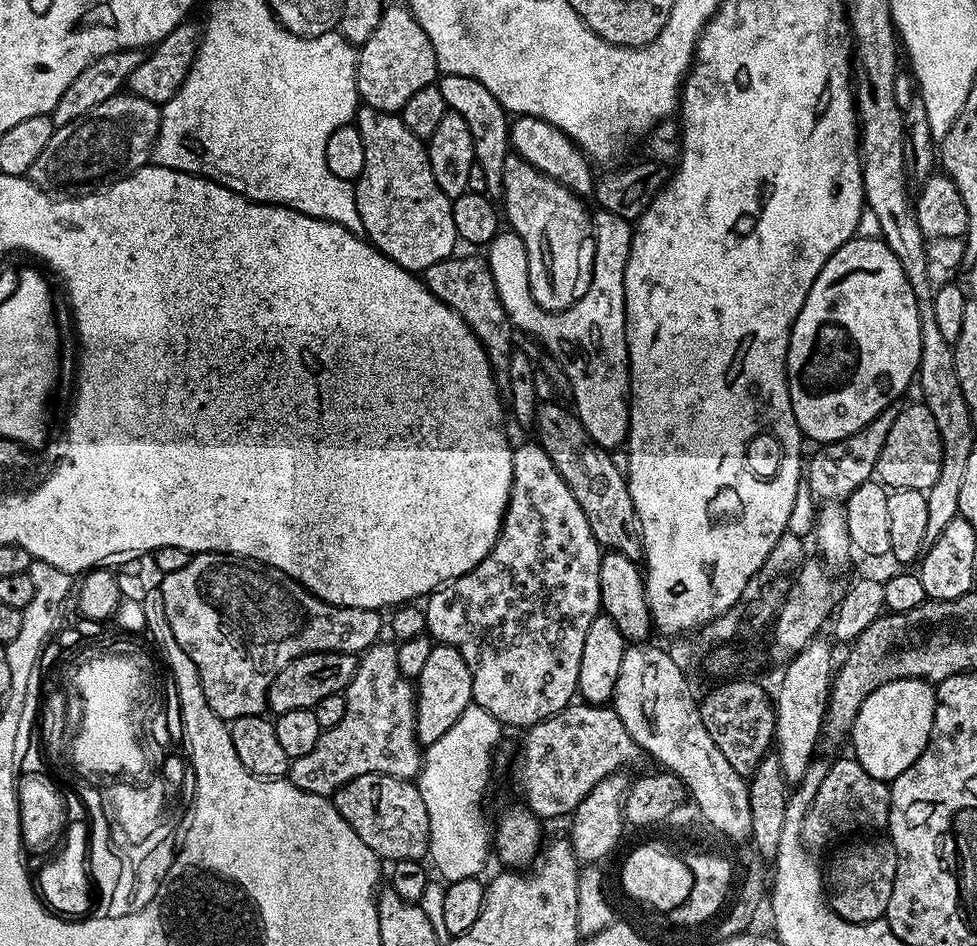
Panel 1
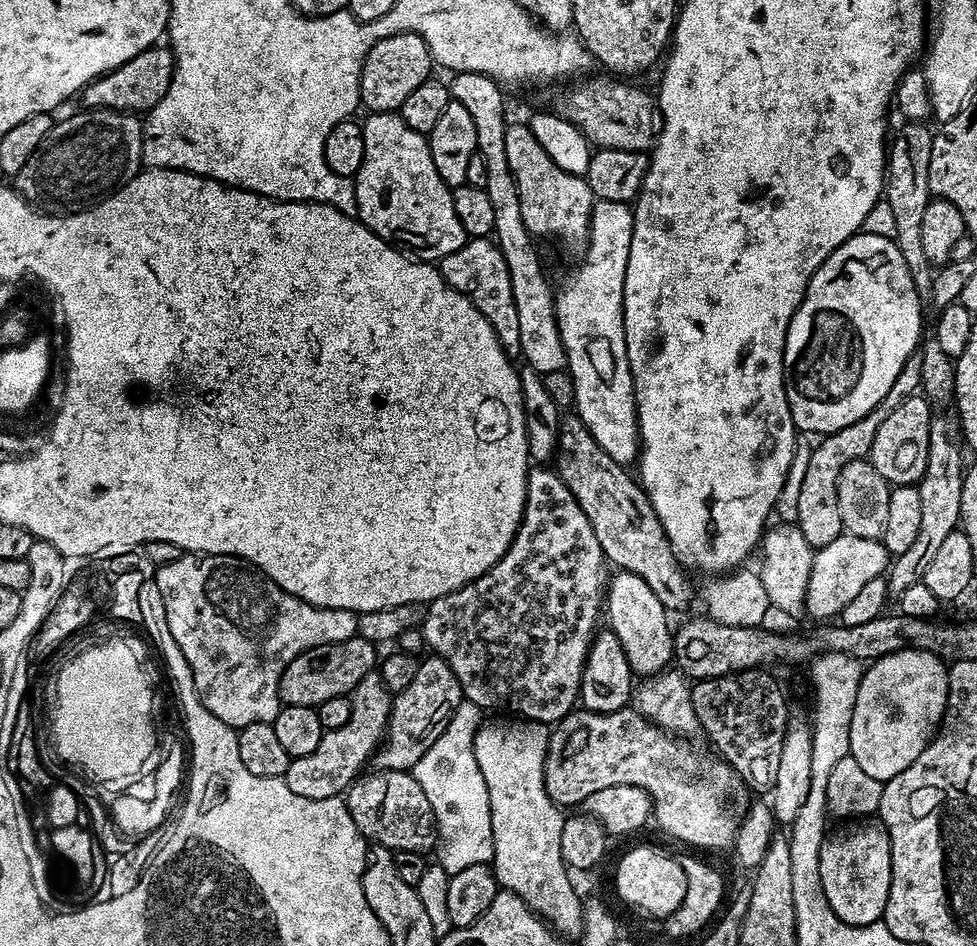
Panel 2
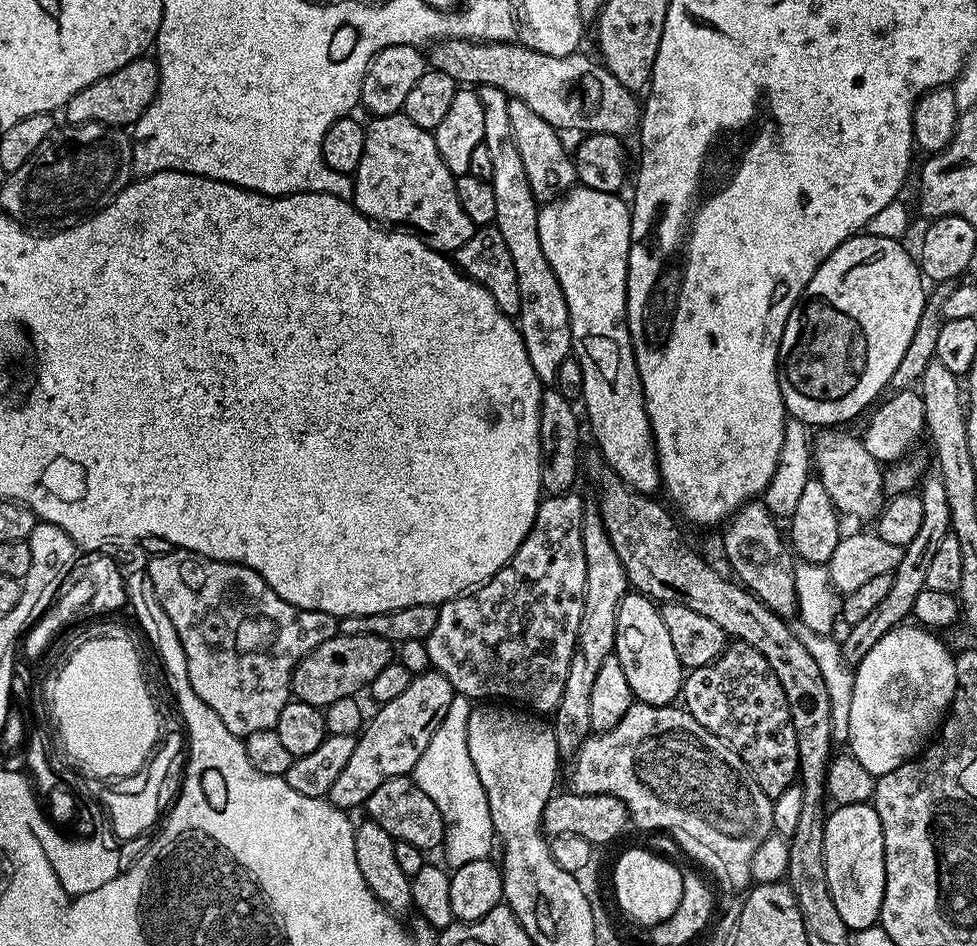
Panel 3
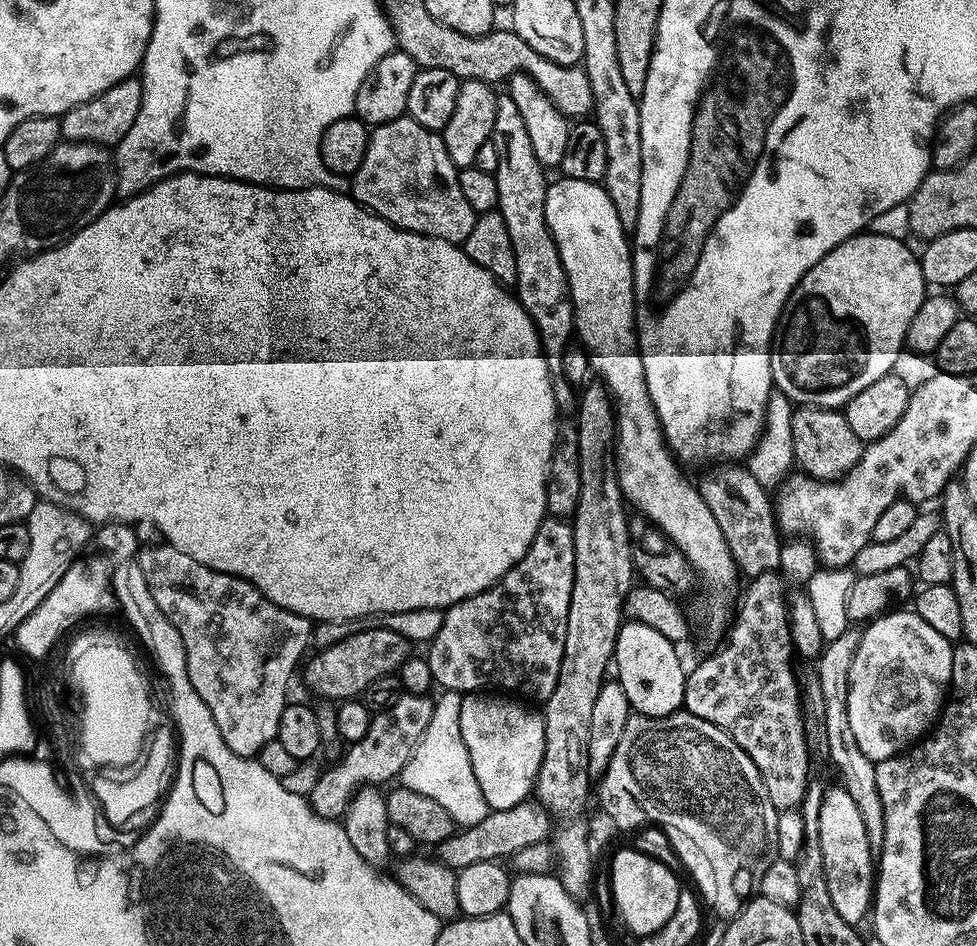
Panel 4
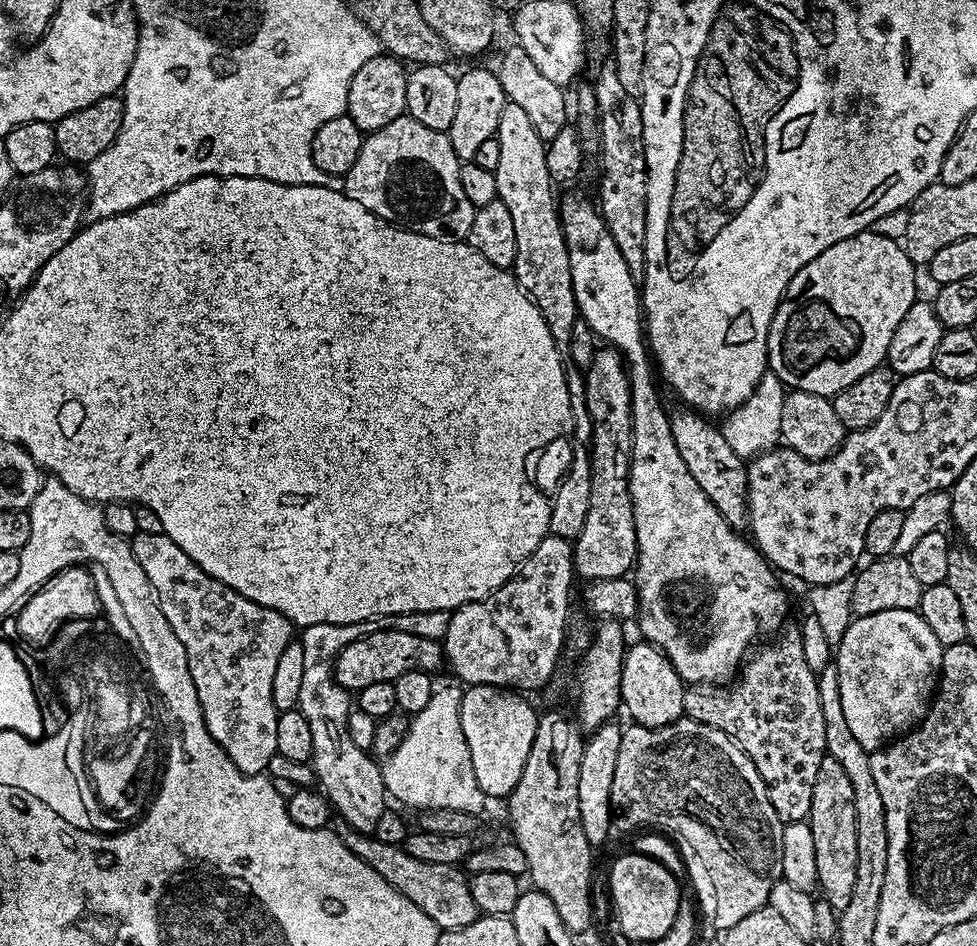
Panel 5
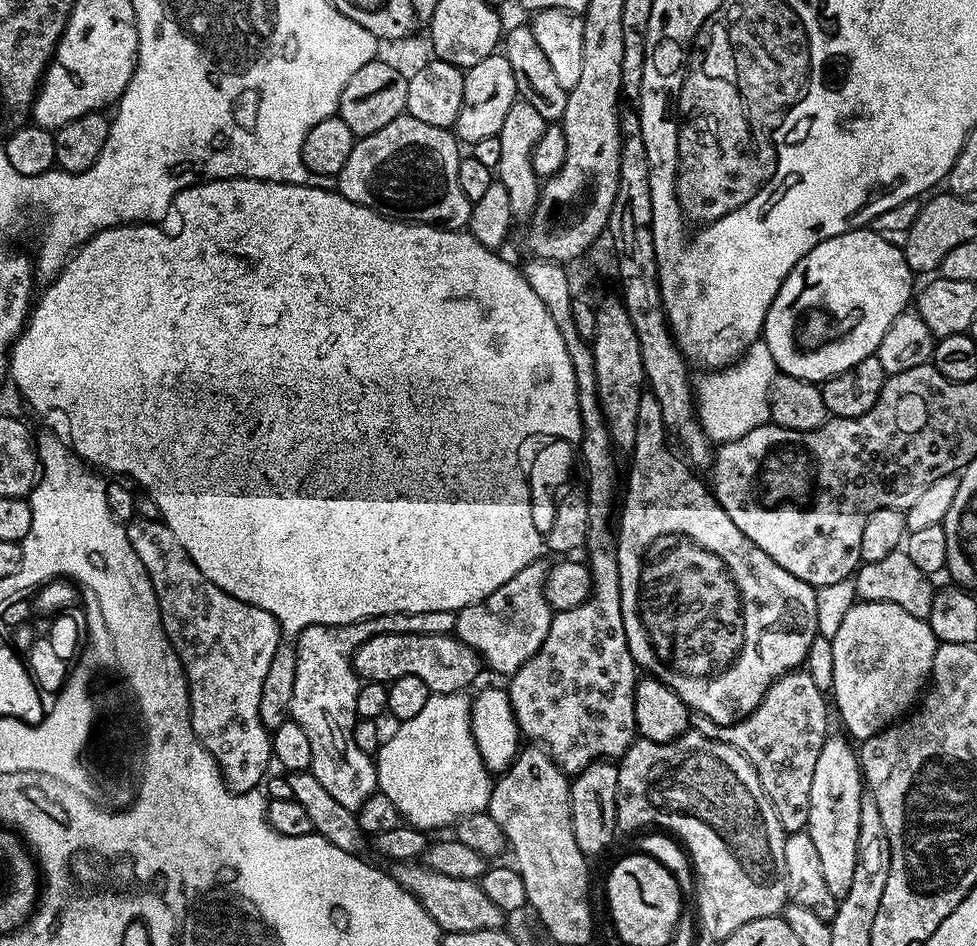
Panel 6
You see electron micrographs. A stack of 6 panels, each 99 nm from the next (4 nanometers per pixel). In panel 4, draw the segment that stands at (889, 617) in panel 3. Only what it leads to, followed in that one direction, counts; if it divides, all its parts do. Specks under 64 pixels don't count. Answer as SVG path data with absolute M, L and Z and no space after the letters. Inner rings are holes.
M850 626L838 635L838 638L827 641L814 664L814 671L818 678L818 686L822 686L822 703L826 705L826 746L827 759L832 760L837 772L844 776L842 787L848 791L850 798L854 798L854 806L858 806L855 819L866 826L866 838L870 842L870 850L879 854L884 848L886 838L886 818L882 810L882 794L878 794L878 778L876 777L877 761L866 758L862 754L854 730L850 727L850 710L848 709L848 682L850 665L854 662L854 650L858 650L861 629Z

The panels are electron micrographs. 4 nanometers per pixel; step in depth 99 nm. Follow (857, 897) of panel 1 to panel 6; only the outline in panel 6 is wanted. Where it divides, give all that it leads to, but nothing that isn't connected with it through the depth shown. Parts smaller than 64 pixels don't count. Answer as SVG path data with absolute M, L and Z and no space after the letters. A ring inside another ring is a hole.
M829 735L822 746L822 754L818 754L814 762L814 783L810 785L810 818L806 829L818 849L822 874L826 874L826 887L837 898L849 892L850 882L854 879L858 812L862 810L862 798L866 795L857 749L843 735L840 736Z

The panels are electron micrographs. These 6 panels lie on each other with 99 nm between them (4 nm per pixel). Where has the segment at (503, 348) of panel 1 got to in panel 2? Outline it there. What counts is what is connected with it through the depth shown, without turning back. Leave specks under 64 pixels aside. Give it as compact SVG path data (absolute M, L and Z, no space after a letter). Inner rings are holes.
M465 239L462 247L454 250L454 254L440 257L438 267L451 288L466 294L466 298L470 298L470 302L482 310L482 314L494 326L505 352L513 358L519 357L518 306L514 306L514 286L510 286L510 270L495 239Z

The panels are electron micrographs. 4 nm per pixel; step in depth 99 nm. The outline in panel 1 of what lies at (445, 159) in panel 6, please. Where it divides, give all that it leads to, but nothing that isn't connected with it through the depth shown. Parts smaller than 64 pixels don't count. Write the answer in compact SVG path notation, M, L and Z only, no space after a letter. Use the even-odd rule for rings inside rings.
M357 107L354 123L362 134L362 146L366 150L366 166L362 166L360 179L354 184L358 214L362 214L363 235L407 272L420 274L425 268L434 266L434 262L447 260L457 251L458 245L452 200L440 189L438 182L434 182L425 141L406 130L399 115L377 108Z

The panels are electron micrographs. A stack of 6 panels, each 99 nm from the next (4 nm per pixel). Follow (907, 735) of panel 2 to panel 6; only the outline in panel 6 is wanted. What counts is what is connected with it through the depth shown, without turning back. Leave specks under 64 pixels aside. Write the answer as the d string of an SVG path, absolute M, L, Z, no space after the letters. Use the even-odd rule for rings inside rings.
M890 602L854 603L846 611L831 642L834 646L834 682L830 696L834 701L835 711L836 708L840 711L840 720L845 728L843 731L856 742L868 740L897 723L921 699L932 675L938 643L927 620L914 618L914 614L906 614L902 606L894 606Z

